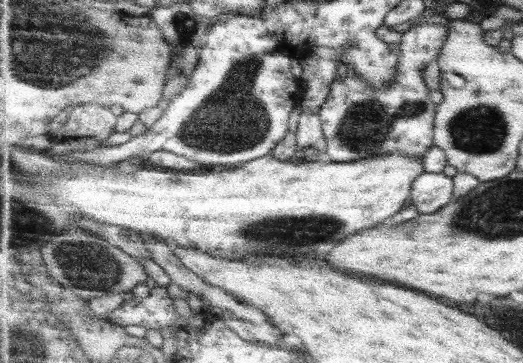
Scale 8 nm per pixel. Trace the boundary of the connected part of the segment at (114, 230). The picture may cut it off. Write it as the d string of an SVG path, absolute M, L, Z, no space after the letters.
M86 218L78 220L78 227L117 246L130 256L151 258L144 236L138 231L122 228L122 226L112 226L112 224L100 224L96 220L86 220Z

